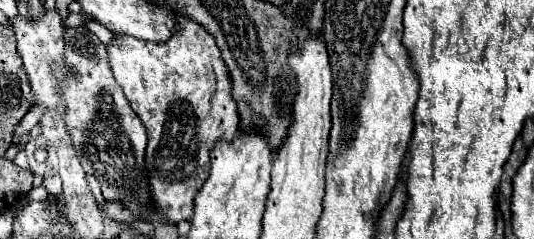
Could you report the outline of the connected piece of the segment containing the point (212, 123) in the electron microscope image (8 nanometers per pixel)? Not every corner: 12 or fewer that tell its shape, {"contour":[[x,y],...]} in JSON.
{"contour":[[117,35],[115,79],[147,127],[155,207],[193,217],[209,153],[239,131],[215,39]]}

